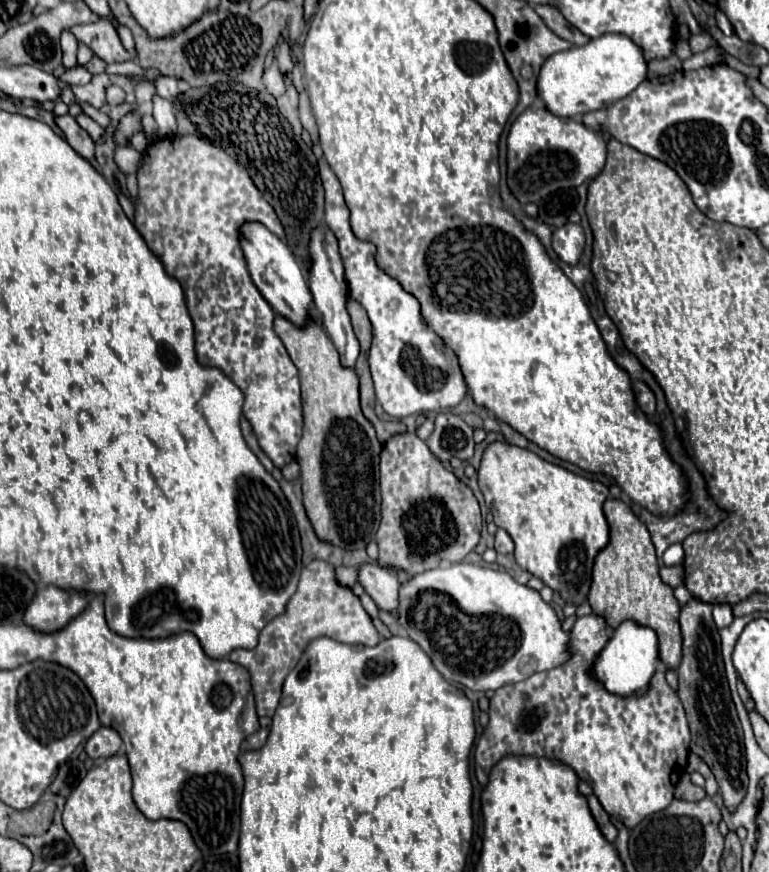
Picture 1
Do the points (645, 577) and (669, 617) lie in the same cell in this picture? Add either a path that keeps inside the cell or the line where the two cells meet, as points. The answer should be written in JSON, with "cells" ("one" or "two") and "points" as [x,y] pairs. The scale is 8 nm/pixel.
{"cells":"one","points":[[654,611]]}

